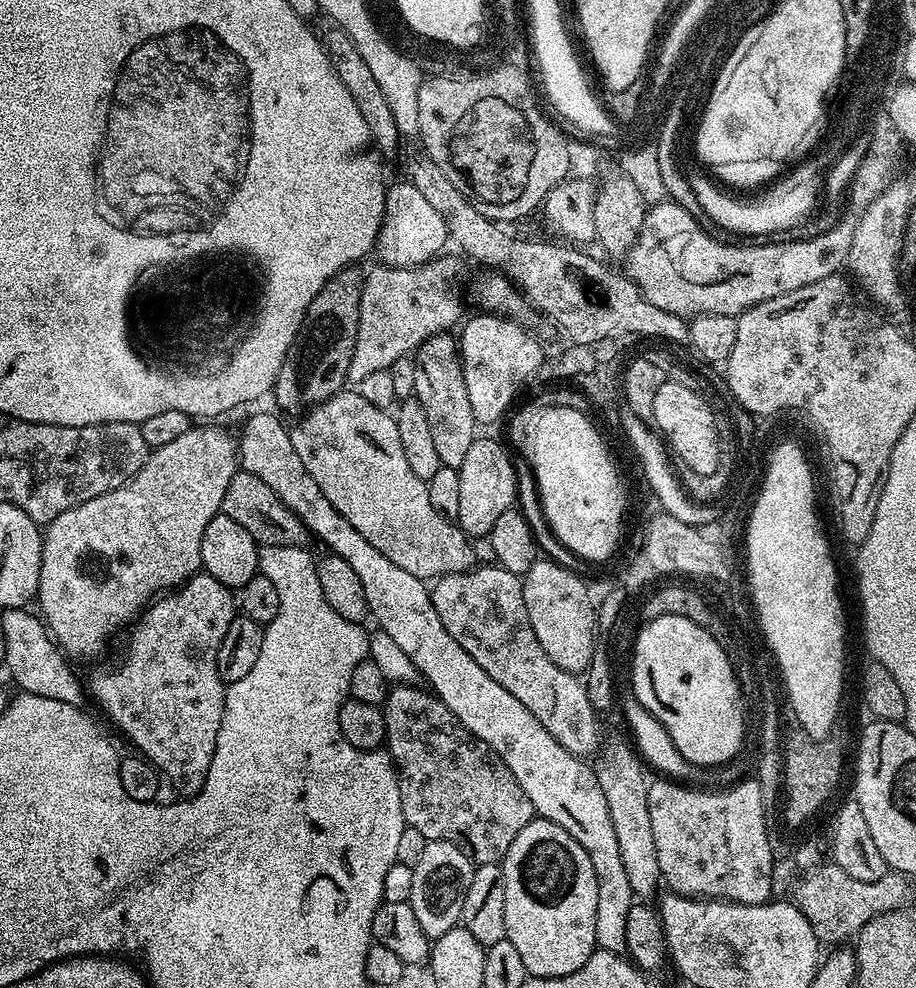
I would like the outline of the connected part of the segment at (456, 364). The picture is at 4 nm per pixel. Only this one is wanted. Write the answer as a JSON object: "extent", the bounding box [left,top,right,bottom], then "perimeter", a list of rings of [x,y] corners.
{"extent":[414,332,478,470],"perimeter":[[[440,332],[437,336],[430,337],[422,347],[414,353],[416,362],[414,399],[426,410],[426,419],[430,426],[430,435],[435,448],[438,449],[438,458],[445,468],[459,470],[462,462],[466,462],[466,450],[470,450],[472,443],[478,438],[478,425],[474,418],[474,410],[470,410],[470,394],[466,394],[466,382],[460,365],[460,349],[455,335]]]}

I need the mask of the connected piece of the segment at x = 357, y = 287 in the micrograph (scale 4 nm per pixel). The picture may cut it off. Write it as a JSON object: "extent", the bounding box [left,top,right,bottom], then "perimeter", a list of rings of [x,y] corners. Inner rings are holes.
{"extent":[274,266,365,414],"perimeter":[[[349,266],[334,274],[334,278],[330,278],[326,286],[318,290],[308,307],[300,332],[282,362],[282,370],[278,370],[274,397],[281,413],[303,414],[345,387],[361,322],[360,299],[365,273],[360,270],[359,267]]]}

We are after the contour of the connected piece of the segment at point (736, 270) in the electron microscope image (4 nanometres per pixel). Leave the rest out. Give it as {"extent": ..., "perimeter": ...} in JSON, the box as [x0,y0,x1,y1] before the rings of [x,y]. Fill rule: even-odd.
{"extent":[623,198,857,318],"perimeter":[[[665,198],[660,203],[651,205],[645,211],[644,221],[642,222],[642,230],[638,234],[638,238],[634,242],[634,246],[628,252],[626,259],[623,261],[623,271],[627,277],[637,285],[641,296],[658,306],[659,309],[668,311],[670,314],[678,315],[683,318],[691,318],[701,316],[701,314],[726,314],[727,316],[738,317],[746,310],[750,310],[754,306],[758,306],[762,302],[766,302],[770,298],[778,298],[787,292],[798,290],[802,286],[810,286],[810,282],[822,282],[822,278],[837,275],[845,267],[848,259],[848,251],[850,250],[850,242],[854,238],[854,230],[856,229],[857,217],[844,216],[829,232],[824,232],[821,236],[816,236],[813,240],[788,240],[785,244],[766,244],[770,242],[740,242],[744,244],[723,244],[720,240],[715,240],[708,232],[700,229],[699,219],[695,215],[688,213],[672,199]]]}

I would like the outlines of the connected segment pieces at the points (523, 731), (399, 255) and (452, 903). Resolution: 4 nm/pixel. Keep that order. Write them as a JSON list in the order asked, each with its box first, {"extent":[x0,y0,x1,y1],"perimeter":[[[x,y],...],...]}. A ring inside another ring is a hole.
[{"extent":[238,412,634,953],"perimeter":[[[256,412],[245,422],[240,436],[238,432],[239,467],[266,482],[281,502],[305,524],[309,533],[315,538],[317,536],[328,547],[326,549],[331,555],[342,558],[347,565],[353,567],[354,573],[362,582],[371,619],[380,623],[381,630],[392,639],[393,646],[400,648],[401,654],[424,675],[423,683],[440,697],[440,701],[452,711],[458,722],[462,722],[462,726],[466,726],[478,739],[489,744],[498,754],[498,758],[506,762],[518,786],[526,790],[526,798],[530,798],[533,813],[562,826],[562,830],[566,830],[566,834],[570,834],[570,838],[574,838],[574,842],[578,842],[578,846],[586,850],[590,866],[594,866],[594,878],[598,882],[598,911],[594,913],[596,947],[627,953],[626,918],[630,914],[634,897],[630,890],[630,881],[626,878],[626,870],[622,867],[622,854],[618,851],[614,822],[610,822],[606,794],[602,794],[602,786],[598,786],[595,771],[589,765],[587,768],[584,765],[587,763],[581,757],[570,754],[566,746],[559,744],[554,734],[550,734],[550,730],[546,730],[546,726],[542,726],[542,722],[538,722],[538,718],[534,718],[534,714],[530,714],[530,710],[526,710],[526,706],[522,706],[522,702],[518,702],[518,698],[514,698],[514,694],[510,694],[506,686],[498,686],[498,682],[494,682],[494,678],[490,678],[490,674],[486,674],[486,670],[482,670],[482,666],[478,666],[478,662],[474,662],[474,658],[470,658],[470,654],[466,654],[466,650],[462,650],[462,646],[458,646],[454,638],[450,638],[446,626],[442,626],[442,618],[438,618],[438,610],[434,610],[429,585],[414,574],[402,570],[402,566],[394,566],[394,562],[390,562],[390,558],[386,558],[382,550],[374,550],[374,546],[370,546],[370,542],[366,542],[366,538],[362,538],[362,534],[358,534],[358,530],[354,530],[354,526],[350,526],[350,522],[346,522],[346,518],[342,518],[342,514],[334,510],[330,498],[326,498],[326,494],[318,490],[318,482],[314,482],[306,466],[302,466],[302,458],[298,458],[298,450],[294,450],[292,445],[291,431],[286,424],[284,428],[283,422],[279,420],[281,417],[276,416],[271,416],[268,412]]]},{"extent":[374,182,449,268],"perimeter":[[[407,182],[387,185],[384,227],[374,249],[374,256],[380,259],[377,261],[383,267],[418,268],[437,259],[449,244],[448,227],[442,214],[430,206],[430,201],[419,192],[418,186]]]},{"extent":[410,840,474,938],"perimeter":[[[433,840],[422,850],[422,858],[412,865],[414,890],[410,890],[410,903],[422,930],[430,938],[446,934],[446,930],[461,923],[462,906],[466,902],[466,890],[470,890],[470,878],[474,865],[458,846],[445,840]]]}]

